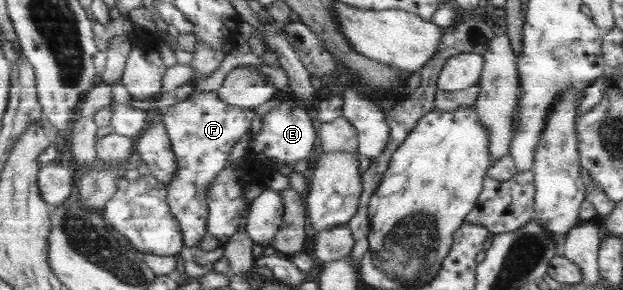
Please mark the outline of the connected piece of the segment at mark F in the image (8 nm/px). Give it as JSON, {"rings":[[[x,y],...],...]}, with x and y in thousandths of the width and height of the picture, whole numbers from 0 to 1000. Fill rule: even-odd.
{"rings":[[[350,314],[311,321],[271,369],[263,393],[262,417],[287,545],[287,597],[281,624],[268,638],[273,707],[279,741],[292,766],[299,848],[303,855],[319,855],[337,800],[337,710],[332,703],[335,641],[361,590],[377,500],[387,490],[393,459],[400,459],[413,403],[408,379],[368,362],[355,341]]]}

